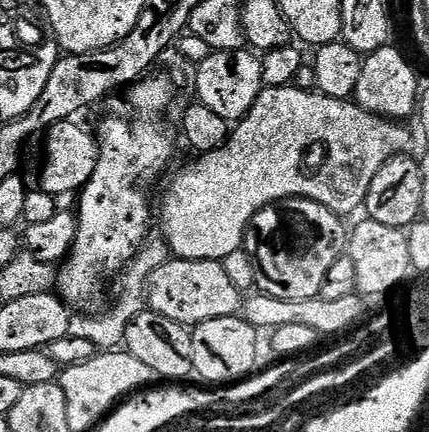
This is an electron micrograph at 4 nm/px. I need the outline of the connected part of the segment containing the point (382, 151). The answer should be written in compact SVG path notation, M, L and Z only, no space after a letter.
M295 85L265 87L253 108L232 128L228 143L217 151L198 154L194 163L187 164L170 181L161 211L159 207L160 234L176 258L223 261L242 250L245 230L250 230L255 216L282 199L311 199L346 217L365 203L371 183L385 163L408 152L408 147L405 125L372 115L356 102L332 99L317 91L300 91Z

